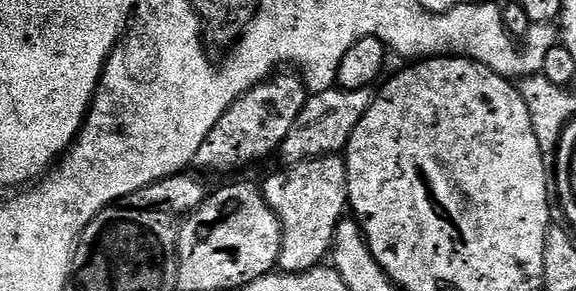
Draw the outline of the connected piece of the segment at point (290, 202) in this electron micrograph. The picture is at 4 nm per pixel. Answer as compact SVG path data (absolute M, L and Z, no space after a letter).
M341 154L313 156L298 164L282 167L282 172L273 172L260 185L267 206L281 223L282 272L306 272L322 267L321 260L333 251L333 239L339 222L349 208L349 183L347 166Z

